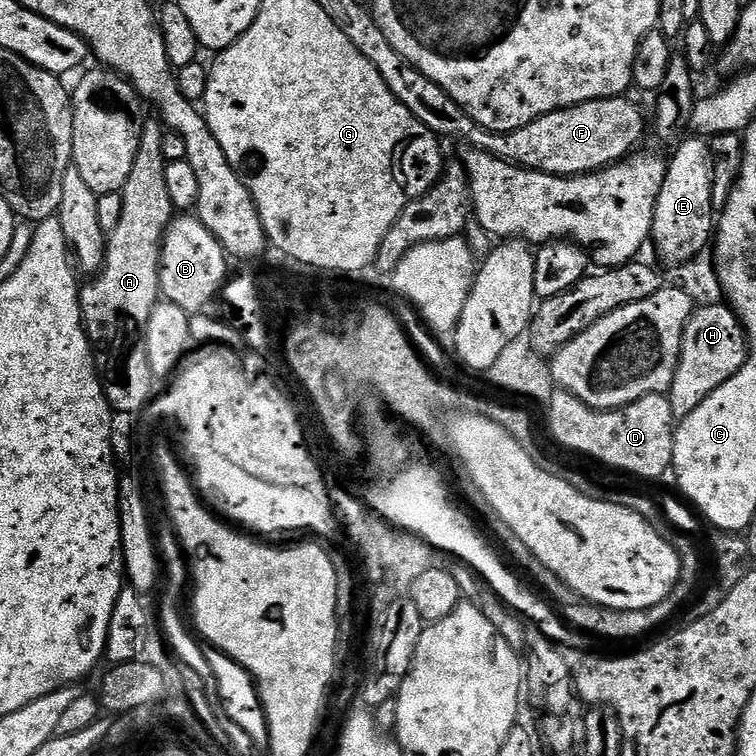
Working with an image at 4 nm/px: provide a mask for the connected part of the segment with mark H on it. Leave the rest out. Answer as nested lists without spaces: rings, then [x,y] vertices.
[[[727,303],[704,304],[693,311],[691,318],[688,319],[688,325],[684,327],[684,336],[682,337],[682,346],[680,347],[680,361],[674,374],[672,387],[668,389],[666,395],[670,402],[670,410],[674,410],[677,421],[682,421],[718,386],[722,386],[748,360],[748,336],[744,332],[743,322],[737,318],[736,313],[732,311]]]

